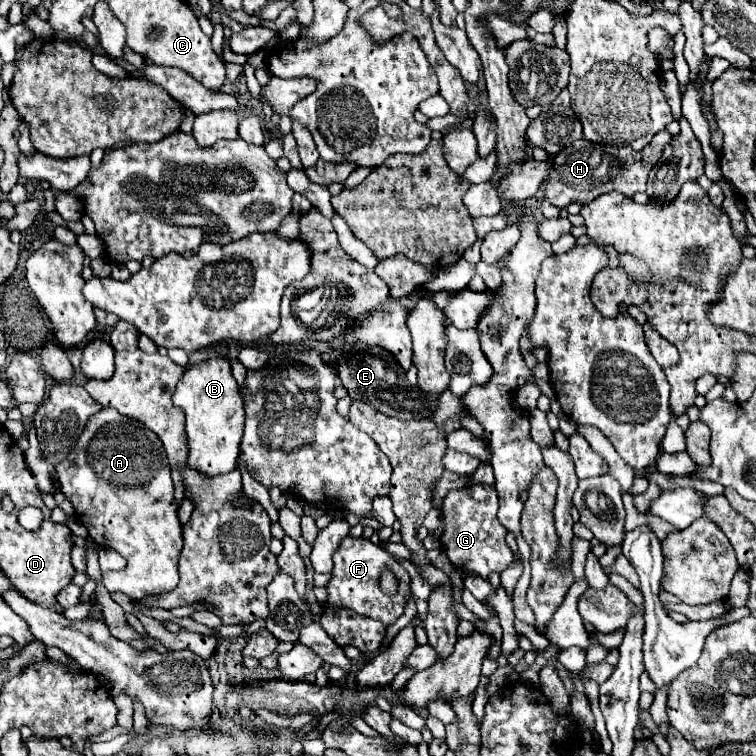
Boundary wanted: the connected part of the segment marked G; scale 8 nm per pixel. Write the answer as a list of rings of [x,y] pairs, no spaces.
[[[489,484],[465,486],[457,492],[449,492],[441,506],[445,532],[441,536],[441,546],[453,566],[461,572],[477,574],[489,580],[491,572],[503,572],[513,564],[513,552],[505,542],[507,530],[497,520],[497,492]]]

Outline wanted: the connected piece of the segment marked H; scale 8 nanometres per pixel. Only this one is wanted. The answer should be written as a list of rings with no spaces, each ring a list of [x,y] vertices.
[[[661,130],[653,136],[651,144],[647,144],[639,152],[633,152],[633,148],[627,148],[627,146],[613,148],[607,144],[595,144],[585,138],[575,140],[571,146],[563,148],[563,152],[559,152],[553,158],[553,166],[545,182],[545,198],[555,206],[565,208],[573,202],[587,204],[595,200],[595,196],[601,196],[611,190],[617,190],[629,198],[637,192],[645,192],[647,176],[651,168],[659,162],[665,146],[671,144],[671,140],[673,140],[673,134],[669,130]]]

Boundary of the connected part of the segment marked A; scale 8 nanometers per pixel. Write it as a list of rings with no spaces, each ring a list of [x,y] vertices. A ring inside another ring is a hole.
[[[103,408],[89,418],[75,452],[55,466],[59,490],[75,506],[79,522],[89,530],[89,536],[101,547],[113,548],[127,560],[127,568],[117,574],[103,574],[113,584],[105,584],[109,592],[122,592],[131,600],[139,601],[159,592],[173,590],[179,582],[177,556],[183,546],[181,522],[177,518],[177,504],[173,498],[173,480],[163,462],[163,444],[155,432],[141,422],[119,414],[113,408]]]

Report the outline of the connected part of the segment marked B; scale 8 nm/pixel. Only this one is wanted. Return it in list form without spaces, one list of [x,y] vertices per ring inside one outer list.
[[[213,358],[189,366],[177,384],[177,390],[173,394],[173,404],[185,412],[185,420],[187,420],[185,430],[187,430],[187,446],[189,446],[187,462],[191,464],[191,468],[207,476],[231,472],[239,460],[245,410],[243,410],[243,394],[239,392],[239,384],[231,374],[229,360]]]

